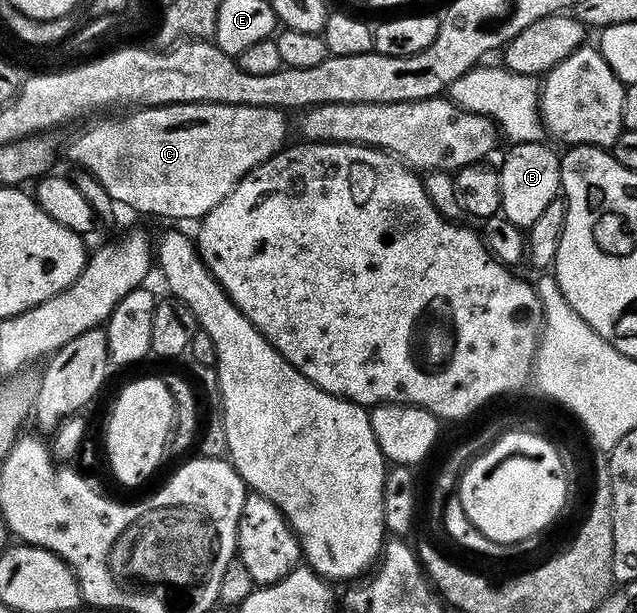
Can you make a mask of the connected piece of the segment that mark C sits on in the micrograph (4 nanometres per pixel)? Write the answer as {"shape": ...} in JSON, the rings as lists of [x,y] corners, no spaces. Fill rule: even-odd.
{"shape":[[[174,102],[171,106],[151,106],[148,108],[134,109],[134,114],[129,114],[126,118],[113,118],[110,122],[97,122],[90,130],[85,130],[69,146],[69,158],[73,162],[81,165],[80,169],[86,174],[95,176],[103,188],[113,197],[114,203],[130,206],[133,210],[138,210],[141,214],[154,214],[157,218],[194,218],[200,220],[204,218],[219,200],[223,200],[239,184],[243,175],[249,174],[259,164],[263,164],[272,154],[282,149],[286,141],[285,133],[289,126],[285,123],[286,111],[275,108],[263,108],[262,106],[232,106],[231,104],[219,104],[218,102]]]}

